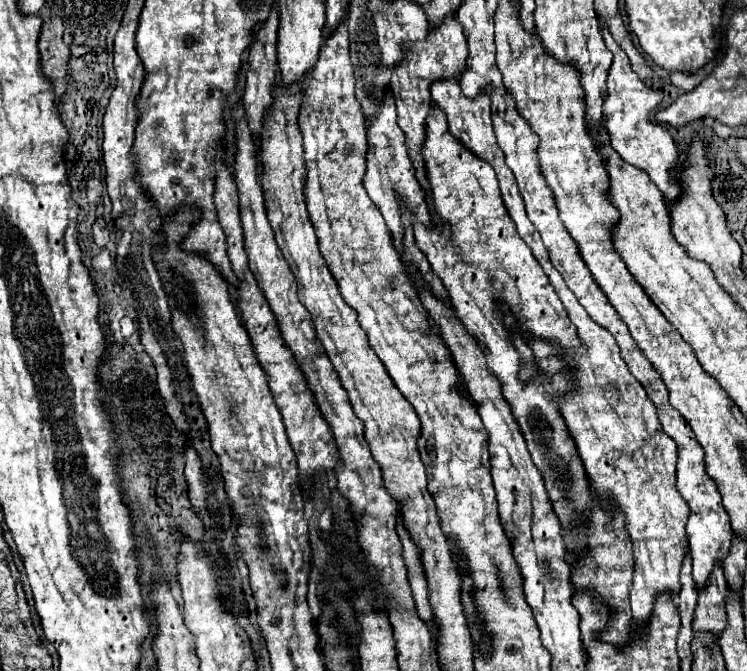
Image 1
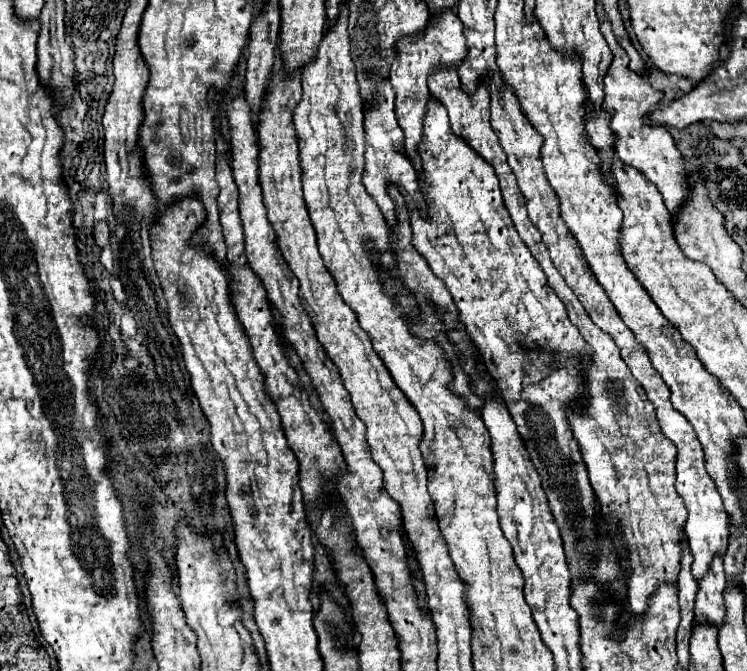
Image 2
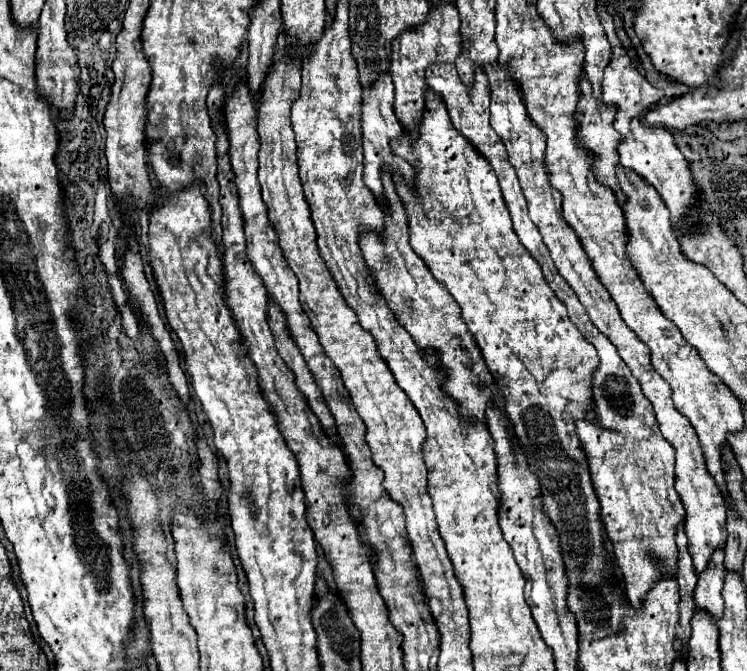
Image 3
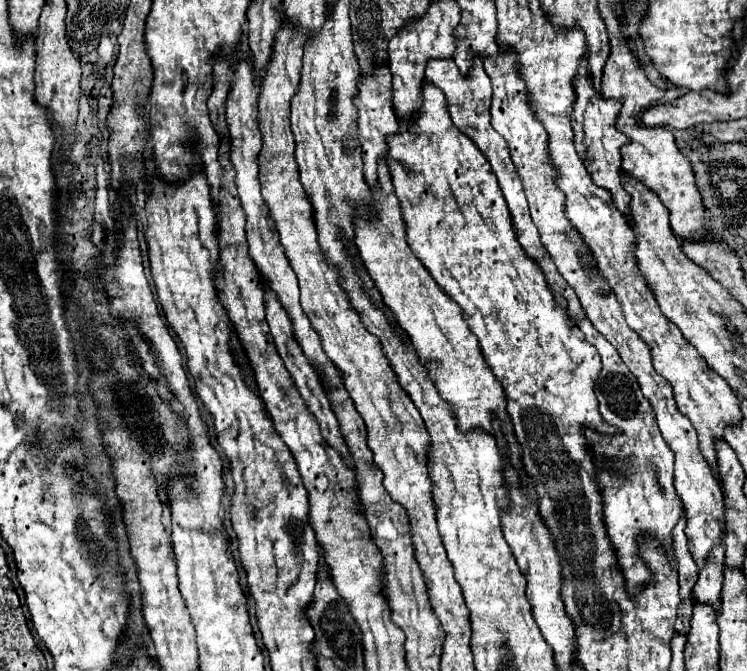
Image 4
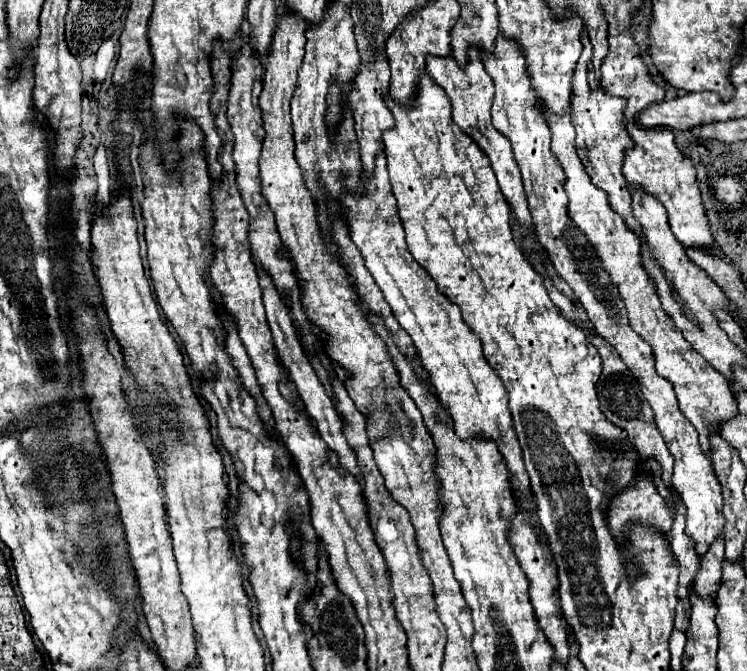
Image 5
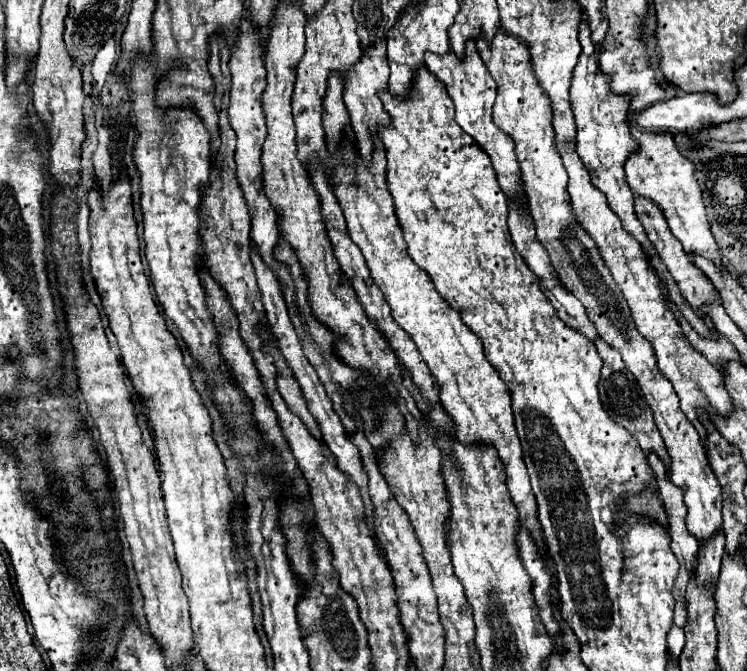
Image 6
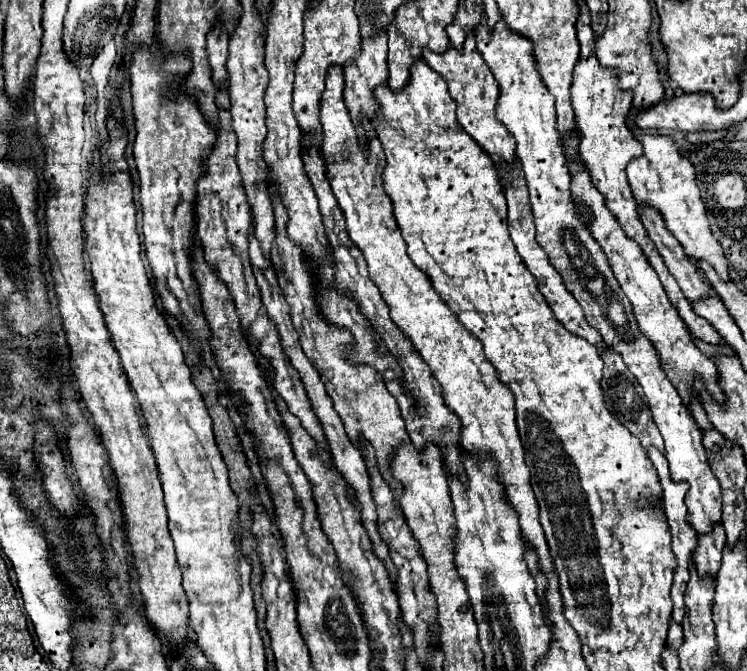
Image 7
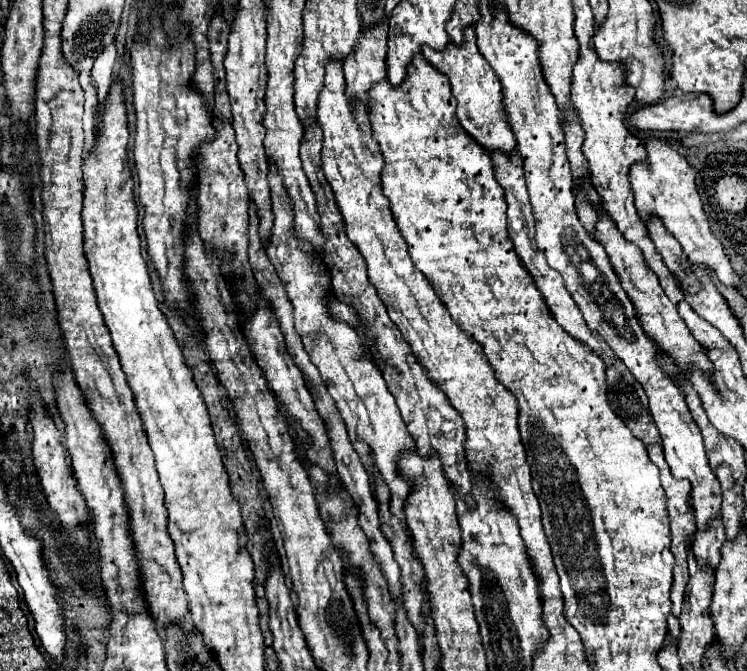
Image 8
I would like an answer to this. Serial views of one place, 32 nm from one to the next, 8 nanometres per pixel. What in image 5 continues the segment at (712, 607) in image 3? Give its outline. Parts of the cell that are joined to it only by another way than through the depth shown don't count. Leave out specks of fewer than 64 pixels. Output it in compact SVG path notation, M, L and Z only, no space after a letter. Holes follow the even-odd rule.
M724 538L716 540L712 548L708 548L708 554L700 558L700 570L694 580L694 590L700 592L700 596L714 598L720 588L720 576L722 576L722 560L724 560Z

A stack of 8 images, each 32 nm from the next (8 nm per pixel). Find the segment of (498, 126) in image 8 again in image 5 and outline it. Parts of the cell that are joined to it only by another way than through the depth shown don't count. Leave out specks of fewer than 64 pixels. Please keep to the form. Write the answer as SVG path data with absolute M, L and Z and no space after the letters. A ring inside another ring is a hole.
M472 48L472 52L468 52L468 64L464 68L456 66L456 60L452 60L450 56L444 56L444 60L440 60L438 56L428 56L426 72L434 78L434 82L438 86L442 86L446 90L448 98L452 100L452 112L454 112L456 124L490 158L492 168L494 168L496 178L498 178L498 184L500 184L500 190L504 192L510 208L514 210L514 214L518 218L518 222L526 228L534 228L532 216L530 216L530 210L528 210L528 202L526 202L526 196L524 196L522 180L520 180L520 170L516 168L516 160L512 160L512 144L508 144L508 140L504 140L504 136L500 136L500 132L496 132L496 128L492 128L490 108L492 108L492 100L494 100L494 84L492 84L492 78L488 76L488 72L484 70L480 50Z

